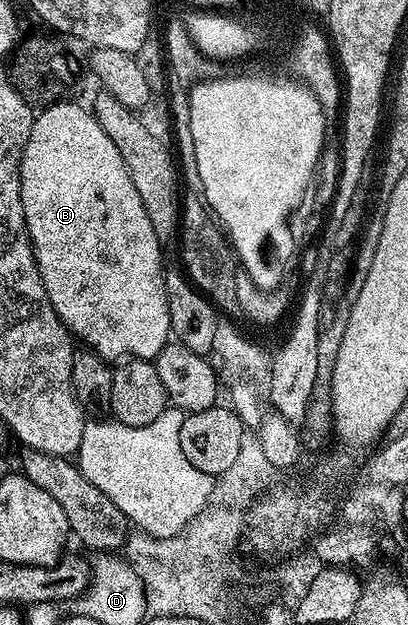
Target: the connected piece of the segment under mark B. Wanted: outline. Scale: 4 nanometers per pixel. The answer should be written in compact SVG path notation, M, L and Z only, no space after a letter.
M75 100L54 102L52 106L44 106L35 114L35 123L29 132L29 140L25 144L21 156L19 179L21 180L21 208L25 212L25 224L29 232L31 247L35 253L35 263L39 269L41 280L45 284L45 292L49 292L49 300L64 326L84 347L97 351L102 358L123 360L130 356L154 360L161 352L161 348L167 345L172 337L169 304L163 283L165 273L165 265L163 266L164 247L159 241L157 232L153 232L153 224L149 224L145 204L141 202L140 193L137 192L132 180L130 180L125 161L117 152L116 145L113 144L112 140L109 140L109 136L105 134L101 124L98 123L86 105L85 107L78 106Z

